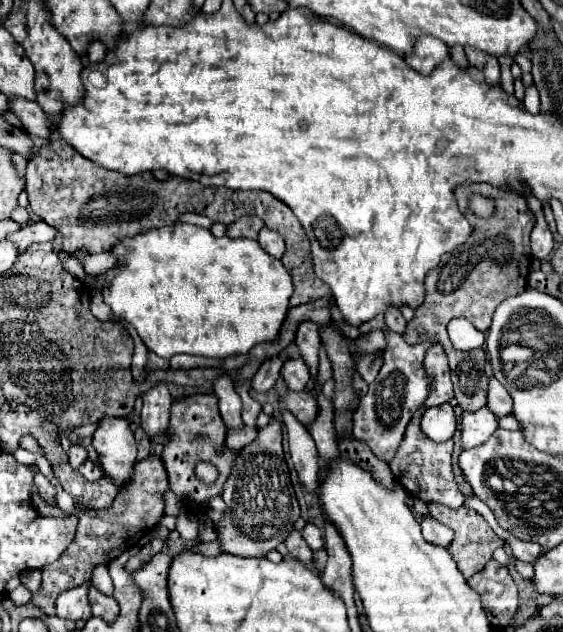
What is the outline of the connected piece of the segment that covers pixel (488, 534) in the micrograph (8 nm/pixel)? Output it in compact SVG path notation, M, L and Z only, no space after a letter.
M427 504L427 508L429 508L429 514L431 514L435 520L443 522L445 526L449 526L449 528L455 532L453 542L449 544L447 550L451 552L453 560L455 560L457 566L459 566L459 572L461 572L465 578L471 578L473 574L481 572L481 570L485 568L485 564L493 558L493 552L495 552L497 548L503 548L503 546L505 546L505 540L499 538L499 536L491 530L491 526L487 524L487 520L485 520L479 512L475 512L475 510L471 510L471 508L461 506L461 508L455 508L455 510L453 510L453 508L447 508L447 506L443 506L443 504Z

